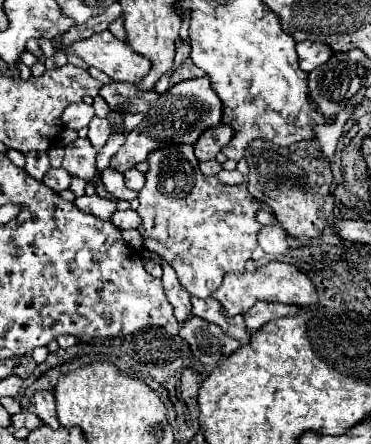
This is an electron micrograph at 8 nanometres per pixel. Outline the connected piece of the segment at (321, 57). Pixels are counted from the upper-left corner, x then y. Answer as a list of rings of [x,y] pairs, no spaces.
[[[301,41],[297,43],[297,55],[303,71],[313,71],[315,67],[329,61],[333,55],[333,49],[327,43],[313,43],[313,41]]]

